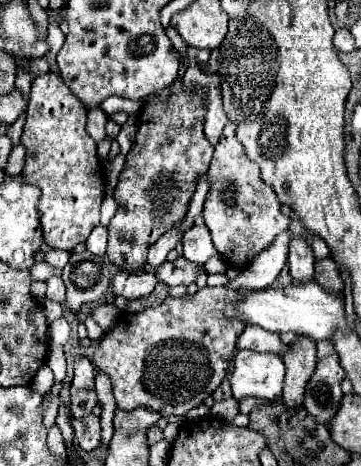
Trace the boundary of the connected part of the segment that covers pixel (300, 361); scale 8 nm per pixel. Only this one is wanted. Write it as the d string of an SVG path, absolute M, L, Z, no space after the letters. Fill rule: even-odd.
M304 335L298 337L292 343L290 355L284 357L286 379L284 379L282 401L286 407L290 407L290 409L302 407L304 389L306 389L306 383L316 369L316 361L318 361L316 359L316 343L306 339Z

